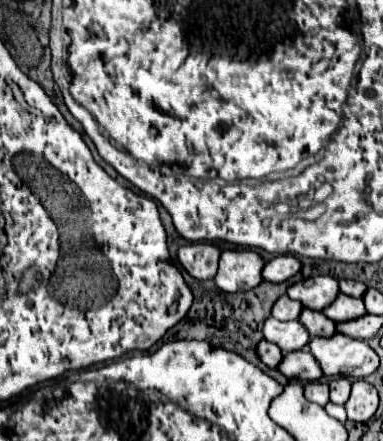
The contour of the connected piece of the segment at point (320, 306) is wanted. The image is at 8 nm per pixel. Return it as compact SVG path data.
M316 276L306 282L296 282L288 288L288 296L302 302L310 310L324 310L336 300L338 294L338 280L332 276Z

